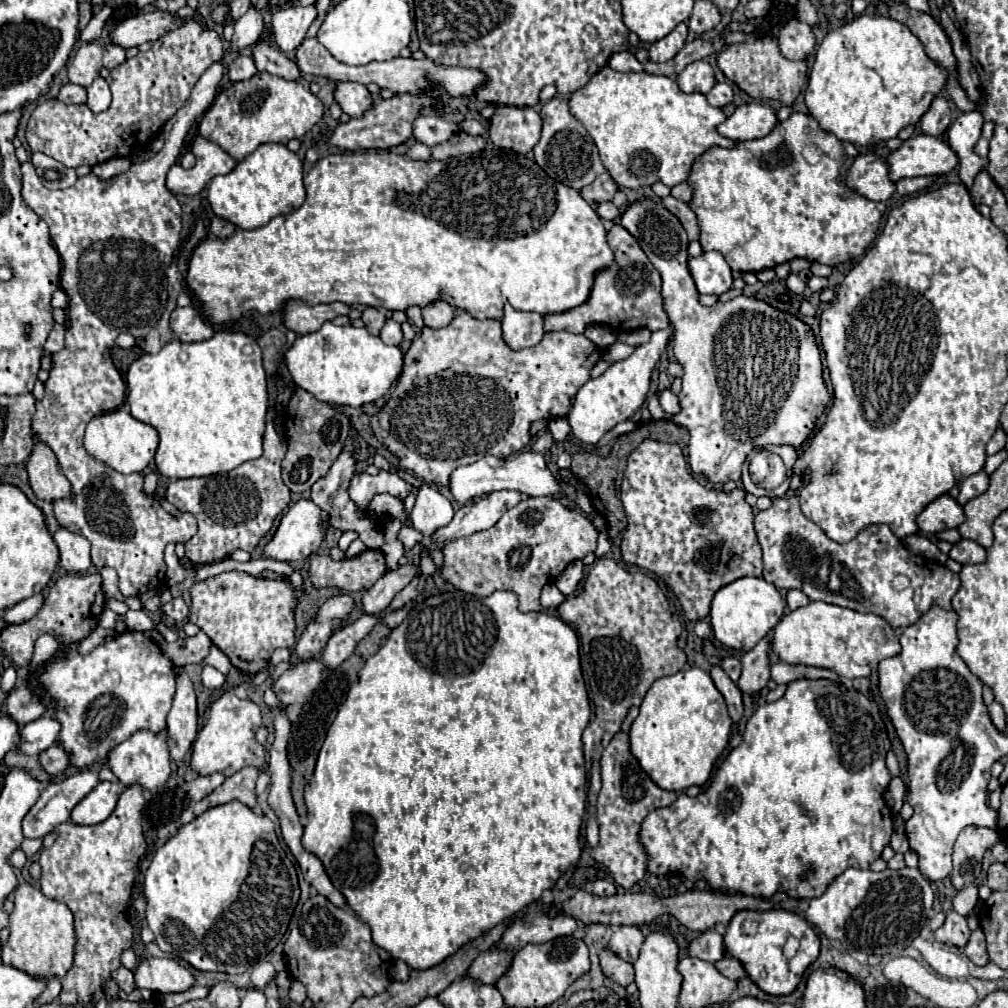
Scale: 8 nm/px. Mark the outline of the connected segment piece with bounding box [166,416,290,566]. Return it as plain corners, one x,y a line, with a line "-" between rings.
270,416
264,434
264,454
258,460
244,462
220,476
176,480
166,488
166,500
198,520
198,534
186,542
186,558
190,562
202,566
220,562
234,550
252,552
270,532
274,518
290,504
290,490
280,478
280,462
286,448
286,438
278,434

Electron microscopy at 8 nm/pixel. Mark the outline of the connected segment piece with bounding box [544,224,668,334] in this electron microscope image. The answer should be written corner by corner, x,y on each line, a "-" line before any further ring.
614,224
608,232
608,244
614,252
616,260
616,282
596,282
592,294
586,304
572,308
562,314
548,314
544,316
544,330
566,330
572,334
582,334
586,326
590,324
604,324
612,328
614,332
624,330
636,330
636,328
648,328
650,332
662,330
668,326
668,316
664,312
664,300
662,300
662,280
660,272
652,266
652,262
646,258
634,236
630,236
628,230
624,230
620,224

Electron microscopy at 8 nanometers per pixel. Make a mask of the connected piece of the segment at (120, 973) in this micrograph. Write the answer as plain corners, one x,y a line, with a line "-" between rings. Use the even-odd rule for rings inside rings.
120,966
118,970
114,970
114,972
112,972
112,978
114,978
114,982
120,986
120,990
122,990
122,992
130,994
130,992
134,990
134,974
132,974
132,970
128,970
128,968

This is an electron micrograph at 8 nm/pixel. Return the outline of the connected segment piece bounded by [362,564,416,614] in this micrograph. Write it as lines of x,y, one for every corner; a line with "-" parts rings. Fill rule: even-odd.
412,564
400,566
396,572
386,572
372,588
362,596
362,614
378,614
388,608
392,598
416,576

